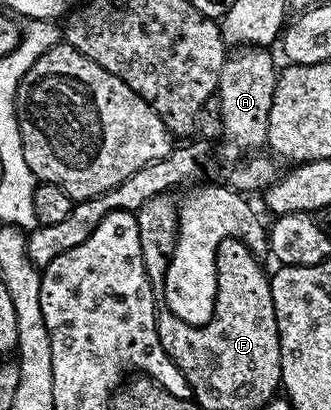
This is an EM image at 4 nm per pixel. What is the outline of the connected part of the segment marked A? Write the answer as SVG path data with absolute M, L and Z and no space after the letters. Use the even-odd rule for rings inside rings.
M242 47L227 56L220 71L218 91L220 115L222 116L222 137L230 140L242 151L258 151L266 145L268 115L272 111L272 95L280 72L274 66L274 57L266 47Z

